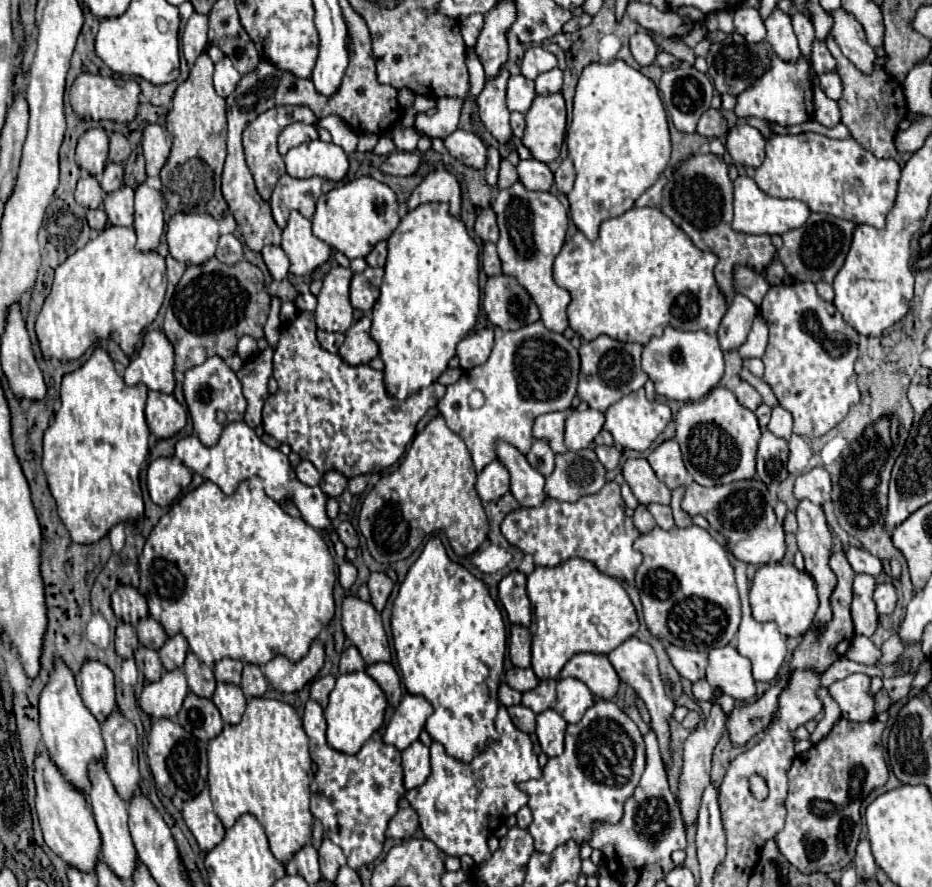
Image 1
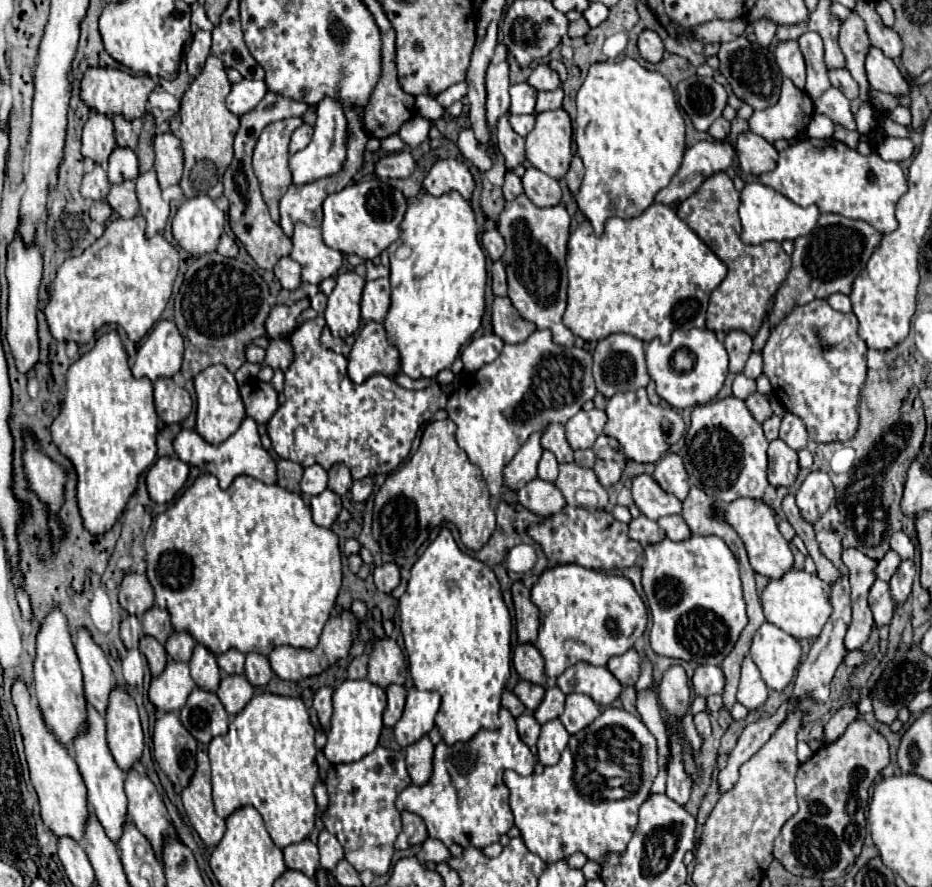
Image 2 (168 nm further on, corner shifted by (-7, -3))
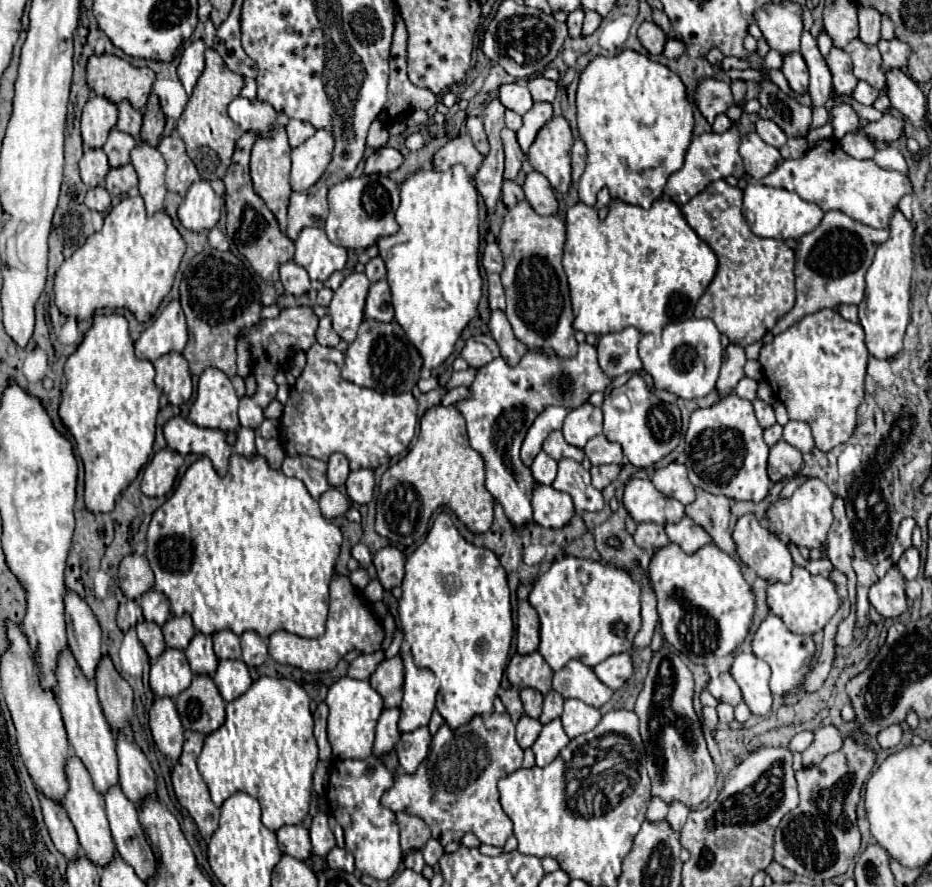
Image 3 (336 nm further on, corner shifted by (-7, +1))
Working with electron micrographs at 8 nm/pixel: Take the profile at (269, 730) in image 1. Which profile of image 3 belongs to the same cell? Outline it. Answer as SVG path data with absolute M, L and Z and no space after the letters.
M259 677L241 697L227 703L225 723L205 737L203 751L197 759L197 769L203 781L207 781L213 803L221 807L223 801L233 793L245 791L259 801L263 811L263 825L269 831L277 831L283 825L299 825L307 817L315 765L317 743L313 739L313 715L309 707L309 695L301 685L283 677Z

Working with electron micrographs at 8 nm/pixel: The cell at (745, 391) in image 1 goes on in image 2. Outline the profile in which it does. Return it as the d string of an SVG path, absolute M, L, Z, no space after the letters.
M753 393L753 395L749 395L749 397L745 399L745 403L747 403L751 415L753 415L759 423L763 423L765 419L769 419L769 417L773 415L769 401L767 401L765 395L761 395L761 393Z

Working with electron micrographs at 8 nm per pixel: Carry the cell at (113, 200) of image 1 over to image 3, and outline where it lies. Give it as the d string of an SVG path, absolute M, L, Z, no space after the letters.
M131 163L115 167L115 169L109 169L107 179L105 179L105 189L111 195L127 193L131 187L137 187L137 173L135 173Z

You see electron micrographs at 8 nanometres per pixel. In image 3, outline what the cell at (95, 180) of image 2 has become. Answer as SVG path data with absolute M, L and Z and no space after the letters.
M87 147L81 161L79 161L79 169L81 169L81 179L85 185L89 185L89 187L103 185L105 175L109 173L107 155L103 153L103 149L89 149Z

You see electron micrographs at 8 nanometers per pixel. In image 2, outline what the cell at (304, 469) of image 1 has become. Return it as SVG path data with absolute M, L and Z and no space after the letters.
M311 465L305 469L303 479L301 479L301 493L303 497L313 497L319 495L321 491L327 489L327 471L321 465Z

